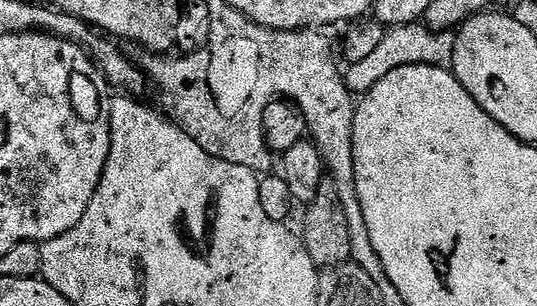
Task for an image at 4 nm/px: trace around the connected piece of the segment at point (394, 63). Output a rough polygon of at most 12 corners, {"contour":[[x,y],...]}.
{"contour":[[414,21],[388,27],[350,63],[348,89],[365,95],[393,69],[450,69],[456,35]]}

